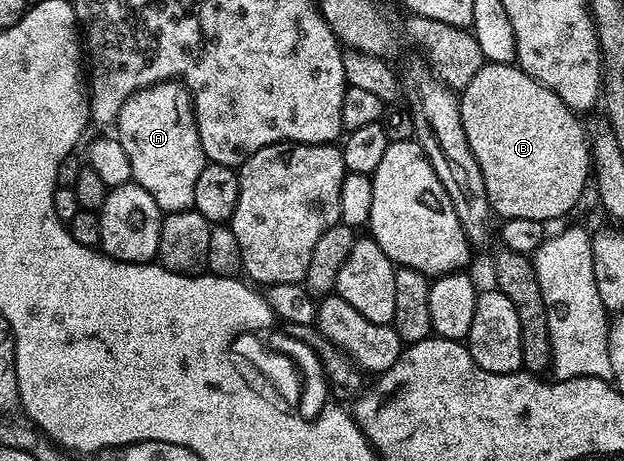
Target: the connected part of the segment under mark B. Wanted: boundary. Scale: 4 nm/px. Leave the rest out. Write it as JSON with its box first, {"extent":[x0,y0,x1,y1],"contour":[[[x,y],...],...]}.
{"extent":[459,63,590,223],"contour":[[[485,63],[478,71],[478,75],[474,75],[474,79],[470,79],[470,83],[459,94],[460,114],[462,115],[462,127],[466,131],[466,139],[470,143],[470,151],[474,155],[474,159],[478,159],[478,167],[482,171],[482,179],[486,187],[486,195],[488,202],[492,204],[492,212],[500,219],[538,219],[545,223],[551,223],[555,217],[567,218],[572,208],[578,200],[578,195],[582,192],[582,187],[590,179],[590,141],[586,136],[586,129],[580,126],[577,114],[566,103],[562,103],[562,99],[558,99],[558,95],[554,95],[554,91],[550,91],[542,83],[538,83],[530,75],[526,75],[515,64],[511,65],[493,65]]]}

